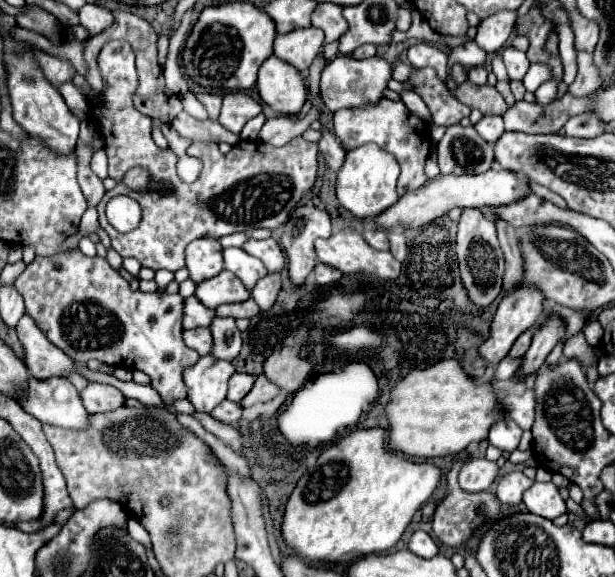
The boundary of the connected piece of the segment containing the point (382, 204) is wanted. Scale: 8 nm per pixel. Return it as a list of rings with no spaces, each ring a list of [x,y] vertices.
[[[365,144],[355,150],[347,150],[345,162],[337,172],[337,198],[353,216],[375,218],[399,200],[397,180],[399,164],[395,162],[395,158],[389,152],[379,150],[379,146],[375,144]]]

